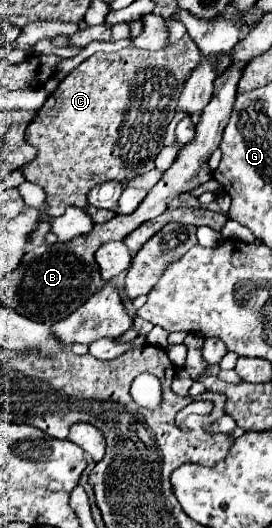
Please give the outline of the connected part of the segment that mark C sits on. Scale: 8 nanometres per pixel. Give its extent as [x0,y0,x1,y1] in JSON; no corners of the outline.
[21,35,201,217]

